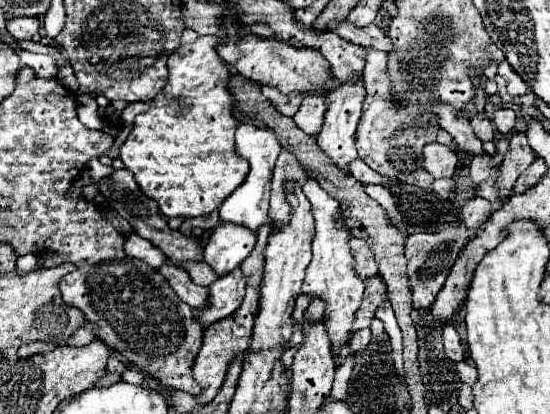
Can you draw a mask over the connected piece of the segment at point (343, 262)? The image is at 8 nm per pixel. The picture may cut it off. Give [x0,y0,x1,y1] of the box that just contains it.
[301,175,365,353]

